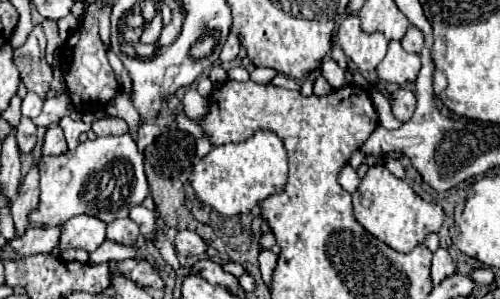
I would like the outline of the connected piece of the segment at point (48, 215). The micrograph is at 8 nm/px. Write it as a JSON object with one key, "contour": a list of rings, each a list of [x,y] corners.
{"contour":[[[130,135],[122,137],[98,137],[86,140],[78,145],[74,153],[64,153],[60,157],[42,157],[36,155],[34,161],[40,161],[40,205],[38,211],[30,215],[30,227],[42,225],[60,225],[74,215],[94,215],[104,223],[126,217],[134,205],[140,205],[146,195],[150,195],[146,175],[144,175],[144,157],[138,153],[136,143]]]}

